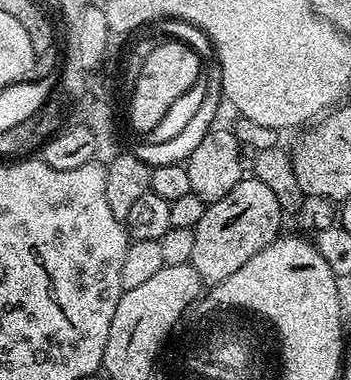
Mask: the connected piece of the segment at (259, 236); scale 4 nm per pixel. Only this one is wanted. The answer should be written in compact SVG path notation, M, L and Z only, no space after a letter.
M243 177L227 197L208 204L199 225L193 228L195 245L189 262L199 273L202 284L222 283L231 273L247 265L259 249L267 249L282 234L283 212L275 193L256 177Z

